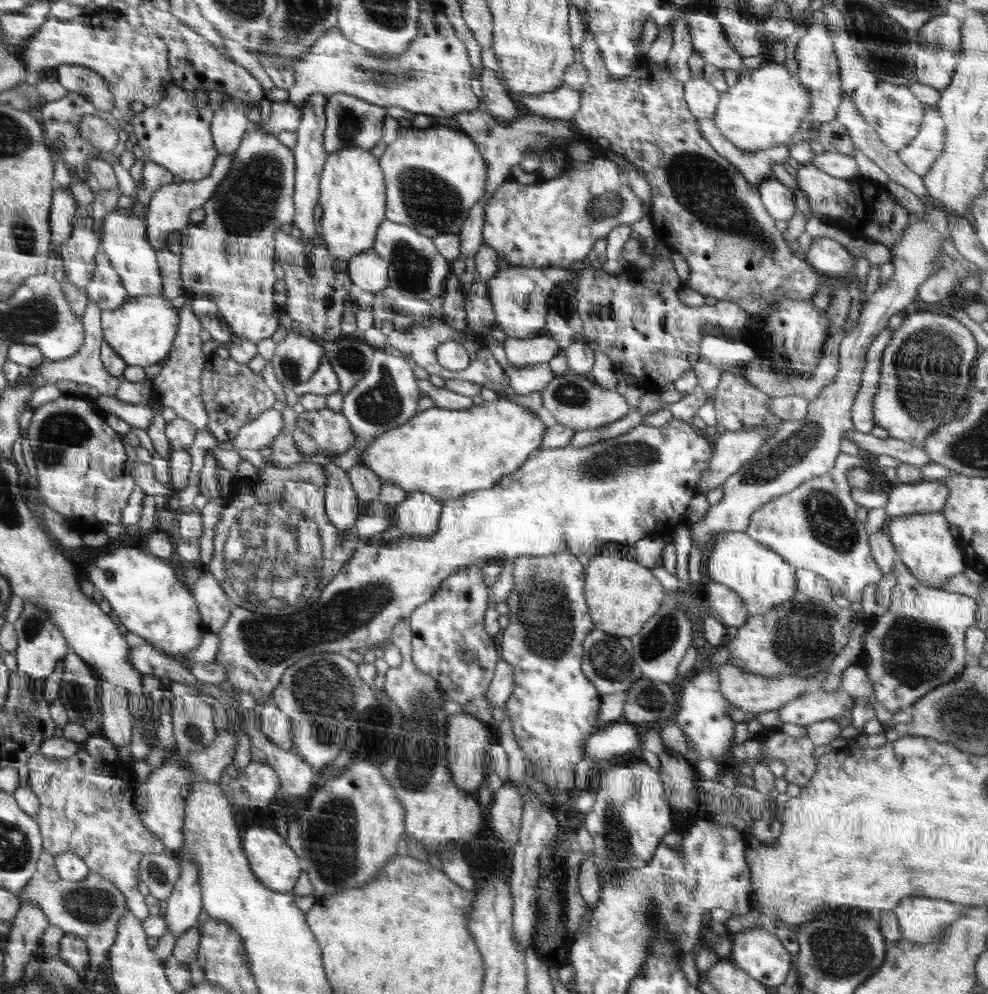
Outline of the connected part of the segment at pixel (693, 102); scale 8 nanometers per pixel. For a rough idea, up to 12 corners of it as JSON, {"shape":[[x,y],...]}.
{"shape":[[702,77],[683,83],[690,112],[713,118],[721,93]]}

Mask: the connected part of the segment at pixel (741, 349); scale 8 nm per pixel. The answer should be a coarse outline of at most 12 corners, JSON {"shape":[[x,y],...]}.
{"shape":[[708,332],[699,356],[715,368],[732,372],[758,350],[740,337]]}

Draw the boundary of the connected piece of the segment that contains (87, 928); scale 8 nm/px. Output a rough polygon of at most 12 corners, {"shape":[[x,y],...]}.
{"shape":[[111,879],[51,881],[17,894],[84,939],[89,969],[108,959],[127,897]]}

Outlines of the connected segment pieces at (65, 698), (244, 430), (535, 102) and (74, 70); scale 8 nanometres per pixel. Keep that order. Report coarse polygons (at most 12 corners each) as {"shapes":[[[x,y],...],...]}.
{"shapes":[[[68,651],[58,699],[69,722],[103,730],[101,683]],[[280,407],[264,411],[229,440],[236,450],[262,449],[280,435]],[[567,85],[546,94],[512,95],[522,111],[570,120],[580,92]],[[61,65],[56,81],[98,111],[116,112],[114,92],[102,75]]]}

